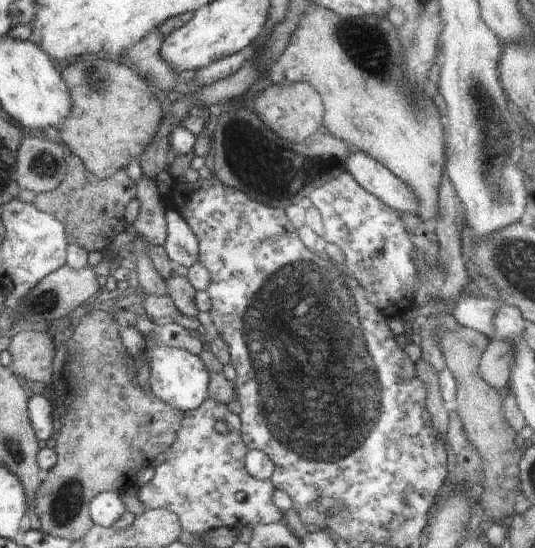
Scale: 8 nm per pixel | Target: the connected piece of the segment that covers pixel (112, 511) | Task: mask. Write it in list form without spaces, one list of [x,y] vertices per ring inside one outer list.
[[[116,491],[102,492],[96,495],[89,504],[89,515],[94,525],[109,529],[121,518],[129,506],[129,501]]]

